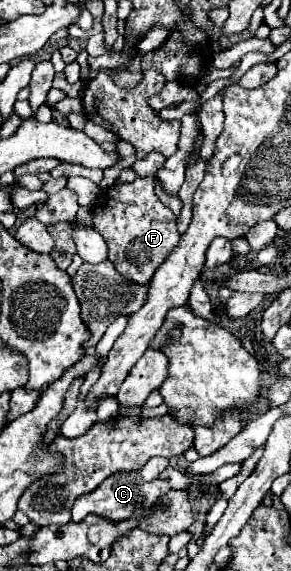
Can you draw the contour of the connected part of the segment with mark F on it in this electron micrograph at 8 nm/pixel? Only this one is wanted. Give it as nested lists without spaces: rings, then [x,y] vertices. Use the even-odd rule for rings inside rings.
[[[155,177],[135,179],[131,183],[117,181],[113,187],[101,193],[97,205],[93,207],[93,227],[109,245],[109,261],[113,261],[115,269],[123,277],[139,285],[147,285],[151,281],[157,267],[179,245],[181,239],[177,225],[173,225],[173,221],[177,220],[169,219],[167,207],[155,195],[155,183]]]

